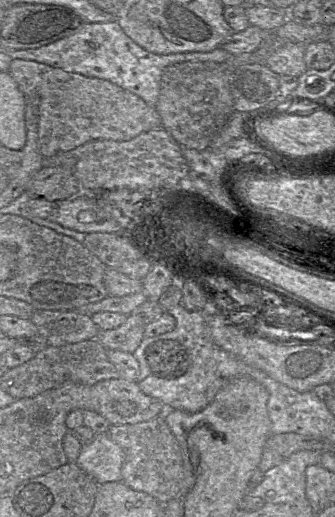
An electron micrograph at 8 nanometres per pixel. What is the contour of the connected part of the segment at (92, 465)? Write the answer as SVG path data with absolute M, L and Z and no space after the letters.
M106 433L95 435L94 439L83 445L75 464L98 485L107 482L122 482L121 468L125 459L122 448L114 443Z

